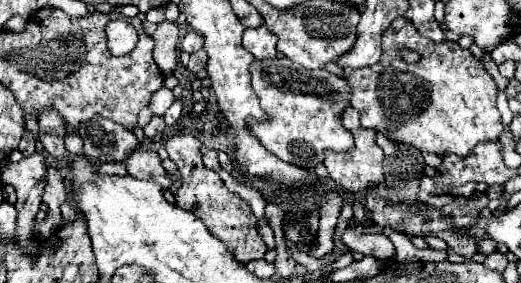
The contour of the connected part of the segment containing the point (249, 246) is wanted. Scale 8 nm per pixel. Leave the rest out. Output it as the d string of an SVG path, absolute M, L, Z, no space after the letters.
M173 135L165 141L165 151L169 153L169 159L179 167L181 177L183 177L183 185L175 193L175 203L181 209L195 213L215 237L219 237L223 243L227 243L229 249L235 251L239 263L263 259L267 245L263 237L259 235L257 217L253 215L247 201L243 201L237 193L231 193L221 181L221 177L203 165L201 141L193 135Z

